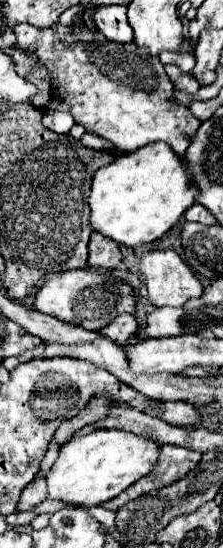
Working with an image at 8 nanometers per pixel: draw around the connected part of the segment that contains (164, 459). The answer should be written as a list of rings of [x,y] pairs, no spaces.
[[[160,446],[160,456],[152,468],[152,472],[148,476],[144,476],[142,480],[138,480],[138,484],[132,484],[130,488],[126,488],[126,492],[122,492],[122,496],[116,496],[114,500],[110,500],[108,504],[102,504],[108,510],[118,510],[124,504],[128,504],[130,500],[134,500],[136,496],[142,494],[150,494],[158,488],[164,488],[168,484],[172,484],[174,480],[180,480],[182,476],[186,476],[190,470],[196,468],[198,460],[200,460],[200,452],[182,448],[182,446]]]

